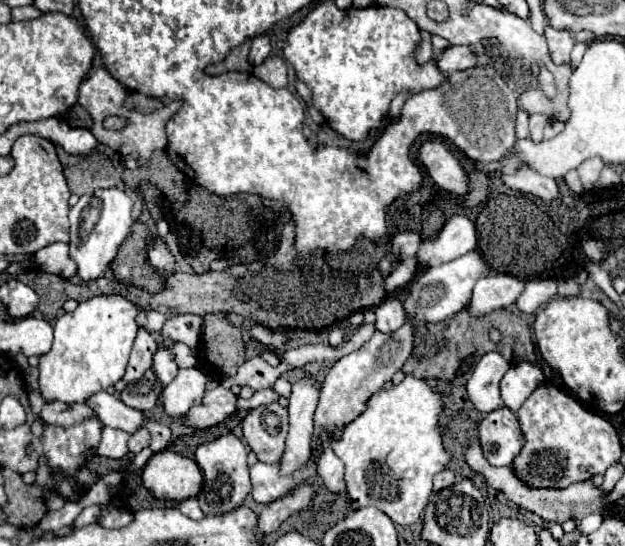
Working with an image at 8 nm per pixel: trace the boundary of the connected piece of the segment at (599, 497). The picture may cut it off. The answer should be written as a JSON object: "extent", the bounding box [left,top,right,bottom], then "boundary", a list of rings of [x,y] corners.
{"extent":[465,440,605,522],"boundary":[[[475,440],[467,452],[465,452],[465,460],[467,464],[485,476],[487,484],[491,484],[495,490],[503,492],[511,502],[515,502],[517,506],[541,516],[545,522],[565,522],[565,520],[581,520],[585,518],[587,514],[599,510],[605,502],[605,494],[593,486],[591,482],[579,482],[579,484],[571,484],[569,488],[563,488],[563,490],[533,490],[533,488],[527,488],[525,484],[519,484],[519,480],[515,480],[515,476],[511,476],[511,468],[505,466],[505,468],[497,468],[497,466],[491,466],[487,462],[487,458],[483,456],[483,450],[479,446],[479,442]]]}

